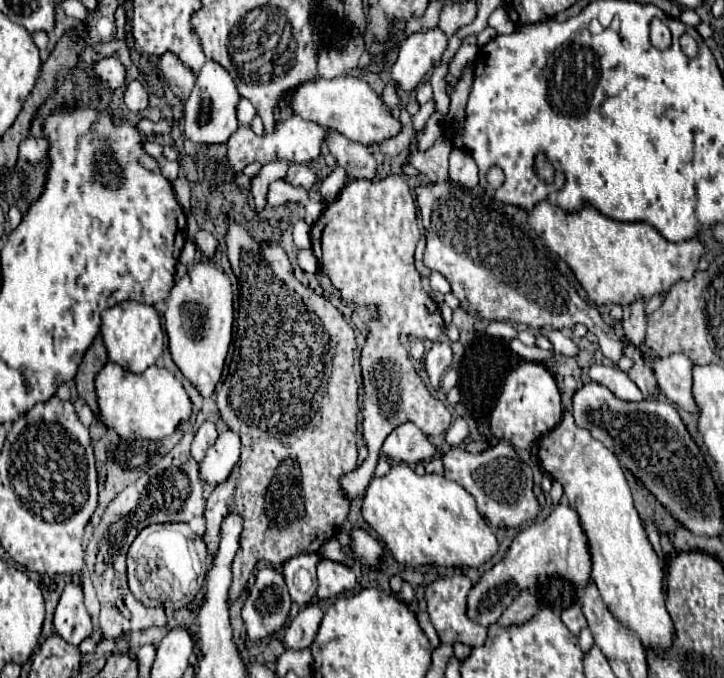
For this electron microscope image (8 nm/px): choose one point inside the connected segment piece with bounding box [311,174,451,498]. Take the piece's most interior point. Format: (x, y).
(364, 242)

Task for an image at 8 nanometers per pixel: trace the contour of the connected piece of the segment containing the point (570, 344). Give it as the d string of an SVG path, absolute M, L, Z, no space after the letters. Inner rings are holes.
M551 330L551 332L547 332L547 338L553 342L555 352L559 352L559 354L563 354L563 356L577 356L577 354L579 354L577 344L575 344L569 336L565 336L563 332Z

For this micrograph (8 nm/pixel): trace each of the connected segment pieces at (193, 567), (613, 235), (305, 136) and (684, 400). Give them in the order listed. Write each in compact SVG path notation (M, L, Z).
M185 522L145 526L127 552L129 590L145 606L163 602L171 608L185 608L201 592L207 560L209 556L203 538L193 534Z
M541 202L529 214L529 224L543 238L545 246L569 264L589 300L597 306L629 306L637 300L649 300L661 292L667 294L677 280L691 280L699 258L705 256L705 246L697 238L673 244L659 236L651 224L617 222L591 206L569 214Z
M291 114L285 122L277 122L273 134L257 136L249 126L241 126L229 140L227 140L227 162L229 170L233 174L239 174L247 164L259 162L267 164L273 160L285 160L289 164L313 164L315 158L321 154L321 146L327 138L327 130L319 124L311 124L309 120L303 120L301 116Z
M675 354L669 356L667 360L651 360L651 368L655 368L661 392L673 404L697 416L699 410L693 398L693 378L691 378L693 362L683 354Z

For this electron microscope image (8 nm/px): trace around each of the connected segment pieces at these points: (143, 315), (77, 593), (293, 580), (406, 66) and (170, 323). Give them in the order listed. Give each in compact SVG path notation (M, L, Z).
M125 300L111 308L105 308L101 320L103 320L101 336L107 346L107 354L111 362L123 366L129 372L145 372L161 357L163 326L161 326L161 317L153 306L135 300Z
M69 582L59 598L53 620L55 632L63 636L69 644L81 644L91 636L93 624L83 604L83 586L79 582Z
M301 554L283 566L285 582L291 594L291 600L299 606L309 604L315 598L317 584L315 584L315 566L321 558L317 554Z
M441 28L411 34L399 48L399 56L391 66L393 82L401 90L415 90L429 68L435 68L447 48L447 36Z
M207 260L193 266L175 282L165 310L165 328L173 362L203 398L215 392L225 366L233 330L233 292L225 272Z

